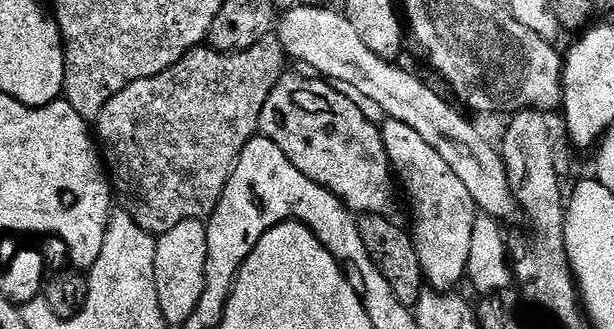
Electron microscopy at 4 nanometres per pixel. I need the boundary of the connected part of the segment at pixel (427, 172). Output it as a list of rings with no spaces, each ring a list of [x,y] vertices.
[[[387,119],[382,124],[383,145],[387,150],[387,160],[391,162],[394,174],[407,186],[407,195],[411,198],[411,215],[415,218],[413,238],[419,260],[423,266],[426,282],[440,293],[450,292],[459,282],[464,282],[469,265],[469,249],[473,245],[473,229],[477,226],[477,208],[473,197],[469,197],[469,189],[465,189],[461,177],[449,169],[445,157],[417,133],[417,129],[409,129],[409,125],[399,123],[395,119]]]

